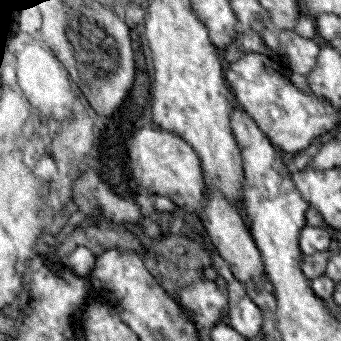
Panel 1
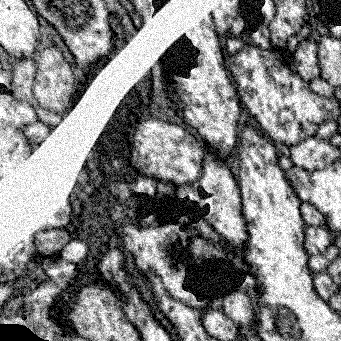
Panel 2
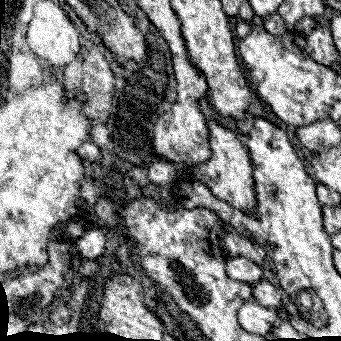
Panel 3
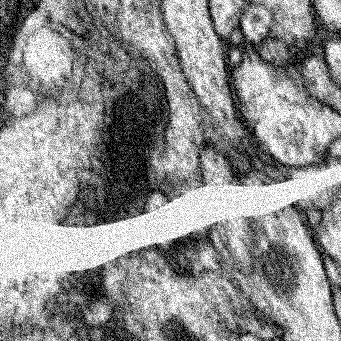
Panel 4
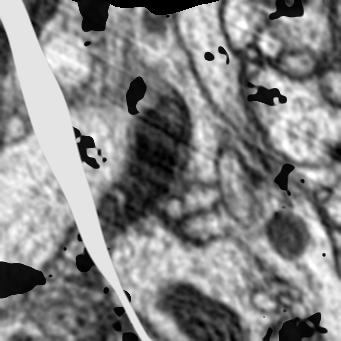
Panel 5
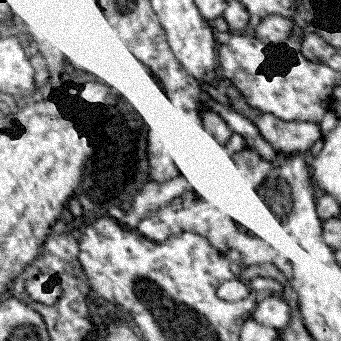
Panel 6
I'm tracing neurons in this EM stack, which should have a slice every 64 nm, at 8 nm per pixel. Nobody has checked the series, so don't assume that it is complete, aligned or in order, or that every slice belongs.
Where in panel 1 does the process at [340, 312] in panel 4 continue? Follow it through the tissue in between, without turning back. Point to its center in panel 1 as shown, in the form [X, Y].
[312, 239]

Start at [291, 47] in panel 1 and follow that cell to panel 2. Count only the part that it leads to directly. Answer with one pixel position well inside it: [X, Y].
[305, 61]

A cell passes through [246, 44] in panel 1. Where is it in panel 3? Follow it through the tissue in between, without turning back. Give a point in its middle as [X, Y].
[273, 23]

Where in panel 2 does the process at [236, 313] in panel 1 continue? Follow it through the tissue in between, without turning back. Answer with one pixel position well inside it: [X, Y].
[236, 306]

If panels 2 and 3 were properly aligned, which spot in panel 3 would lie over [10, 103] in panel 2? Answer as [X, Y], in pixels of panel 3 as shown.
[52, 122]

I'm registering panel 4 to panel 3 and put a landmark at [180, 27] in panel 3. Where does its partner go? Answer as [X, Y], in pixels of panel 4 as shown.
[173, 55]

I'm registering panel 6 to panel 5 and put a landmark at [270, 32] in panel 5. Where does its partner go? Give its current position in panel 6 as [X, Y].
[236, 1]

